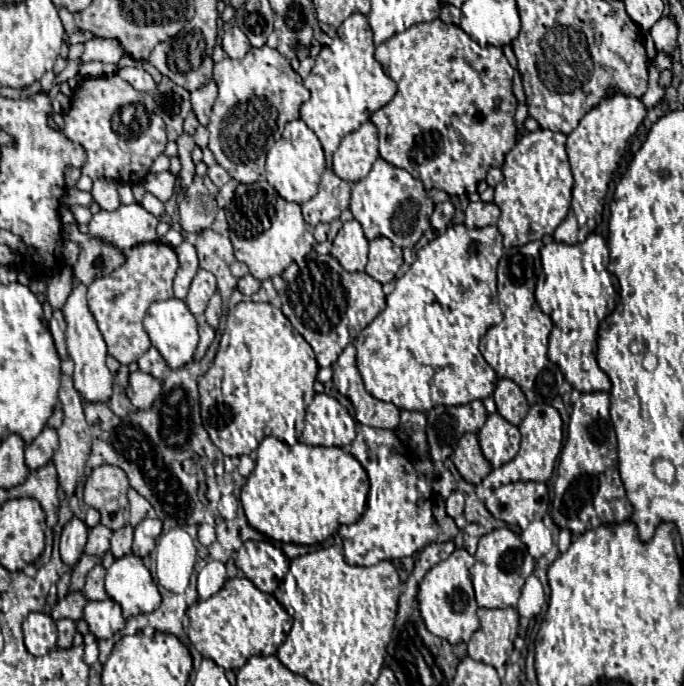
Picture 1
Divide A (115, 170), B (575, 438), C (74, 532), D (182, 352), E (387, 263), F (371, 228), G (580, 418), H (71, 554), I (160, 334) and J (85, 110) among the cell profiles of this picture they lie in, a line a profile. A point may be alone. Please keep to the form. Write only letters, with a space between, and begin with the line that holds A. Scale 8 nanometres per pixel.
A J
B G
C H
D I
E
F

